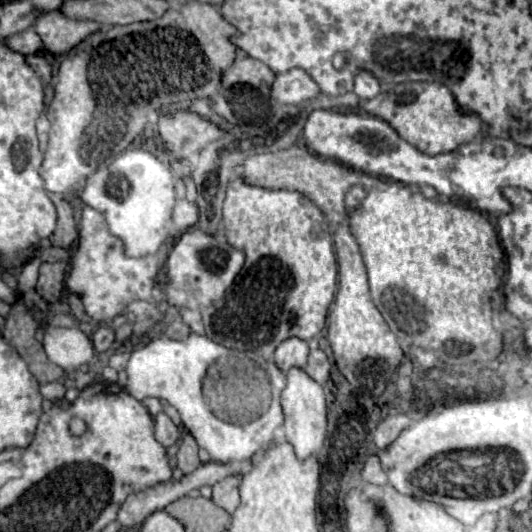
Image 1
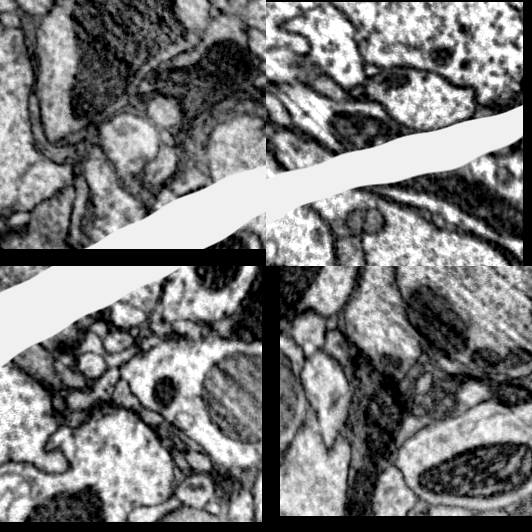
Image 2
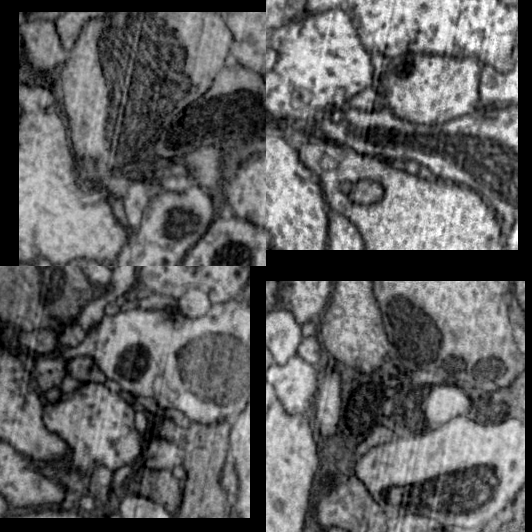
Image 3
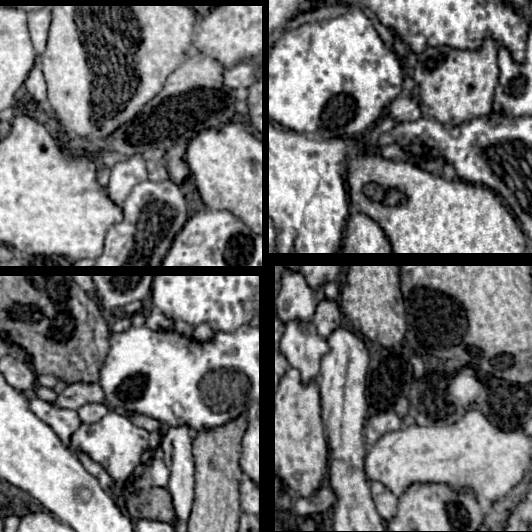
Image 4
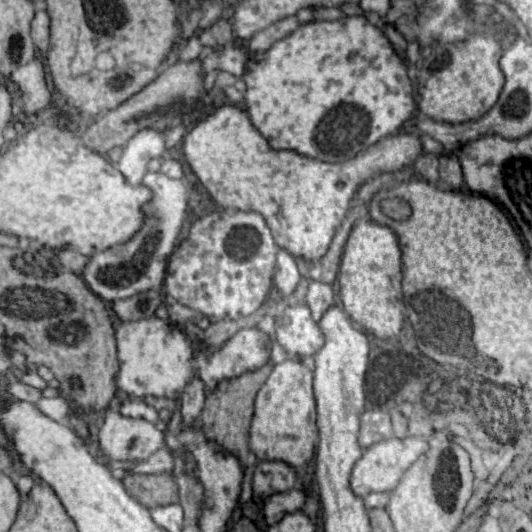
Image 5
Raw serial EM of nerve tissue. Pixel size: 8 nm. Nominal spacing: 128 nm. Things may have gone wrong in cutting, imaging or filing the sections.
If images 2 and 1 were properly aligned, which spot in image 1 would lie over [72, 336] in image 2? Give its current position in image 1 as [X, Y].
[64, 320]

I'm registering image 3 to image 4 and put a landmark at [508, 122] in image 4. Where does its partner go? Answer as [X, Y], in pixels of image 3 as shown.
[491, 118]

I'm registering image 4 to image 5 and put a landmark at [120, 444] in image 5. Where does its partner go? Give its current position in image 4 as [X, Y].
[112, 454]

